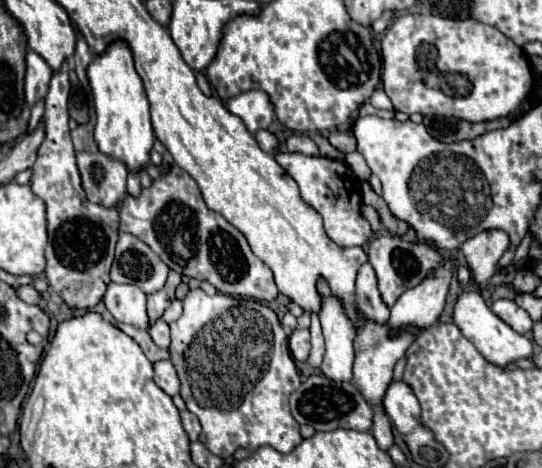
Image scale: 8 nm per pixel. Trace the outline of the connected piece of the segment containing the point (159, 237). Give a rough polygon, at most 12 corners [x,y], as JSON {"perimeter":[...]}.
{"perimeter":[[178,165],[124,197],[120,231],[176,273],[272,301],[270,267]]}

